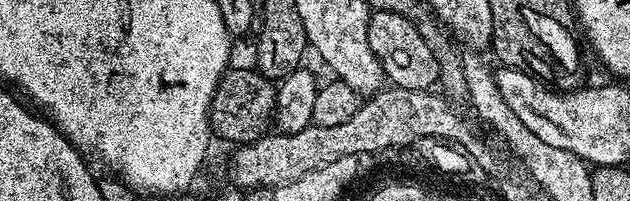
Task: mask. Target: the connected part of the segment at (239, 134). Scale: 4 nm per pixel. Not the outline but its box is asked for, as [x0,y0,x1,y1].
[210,67,276,146]

